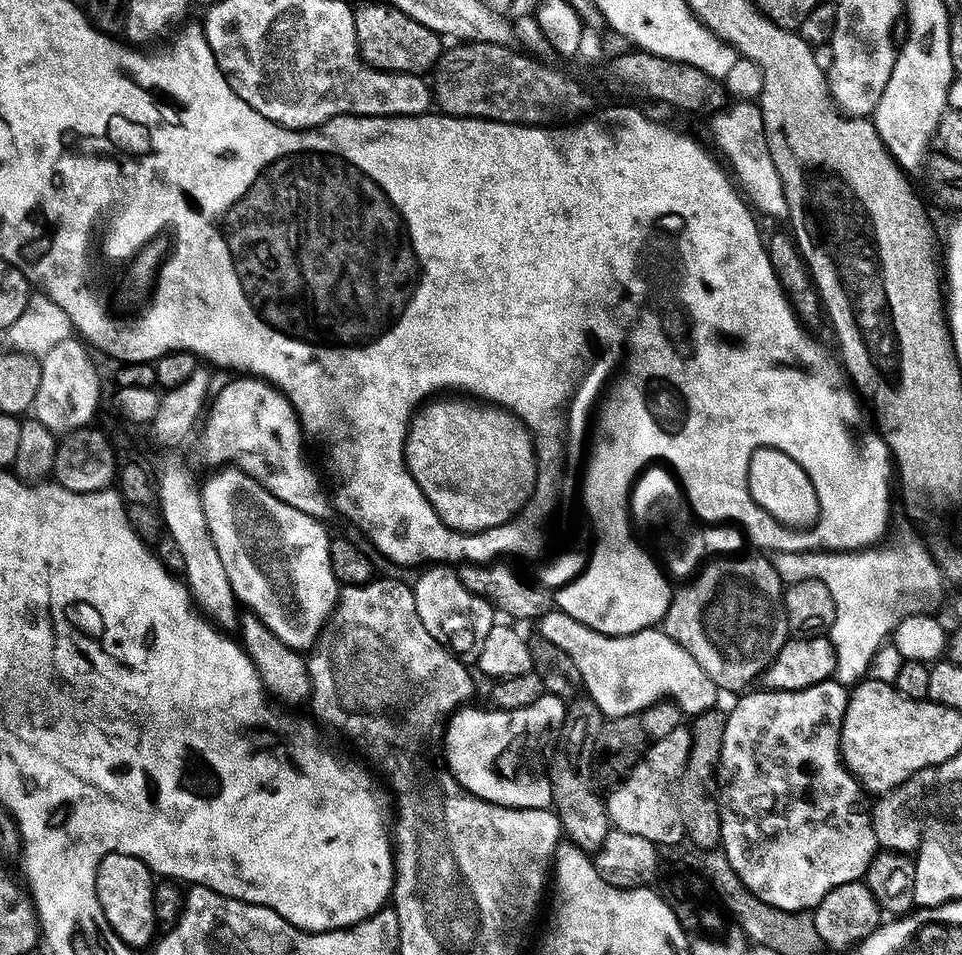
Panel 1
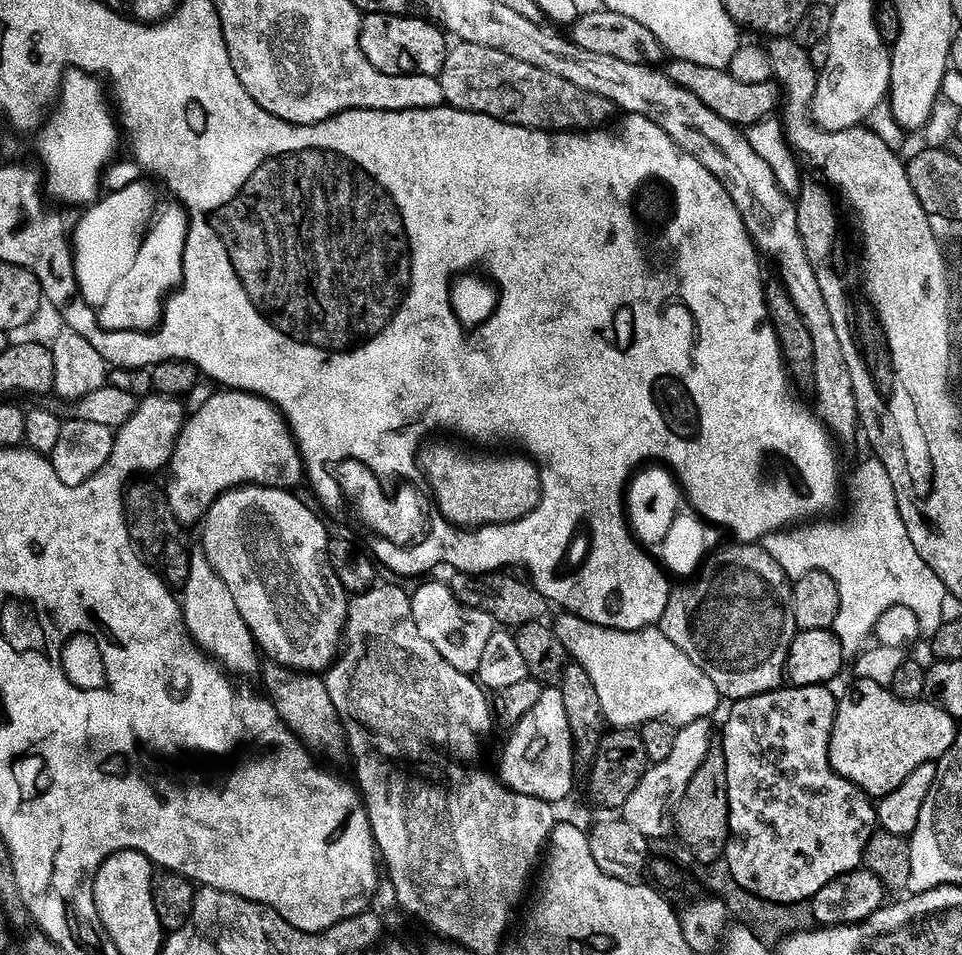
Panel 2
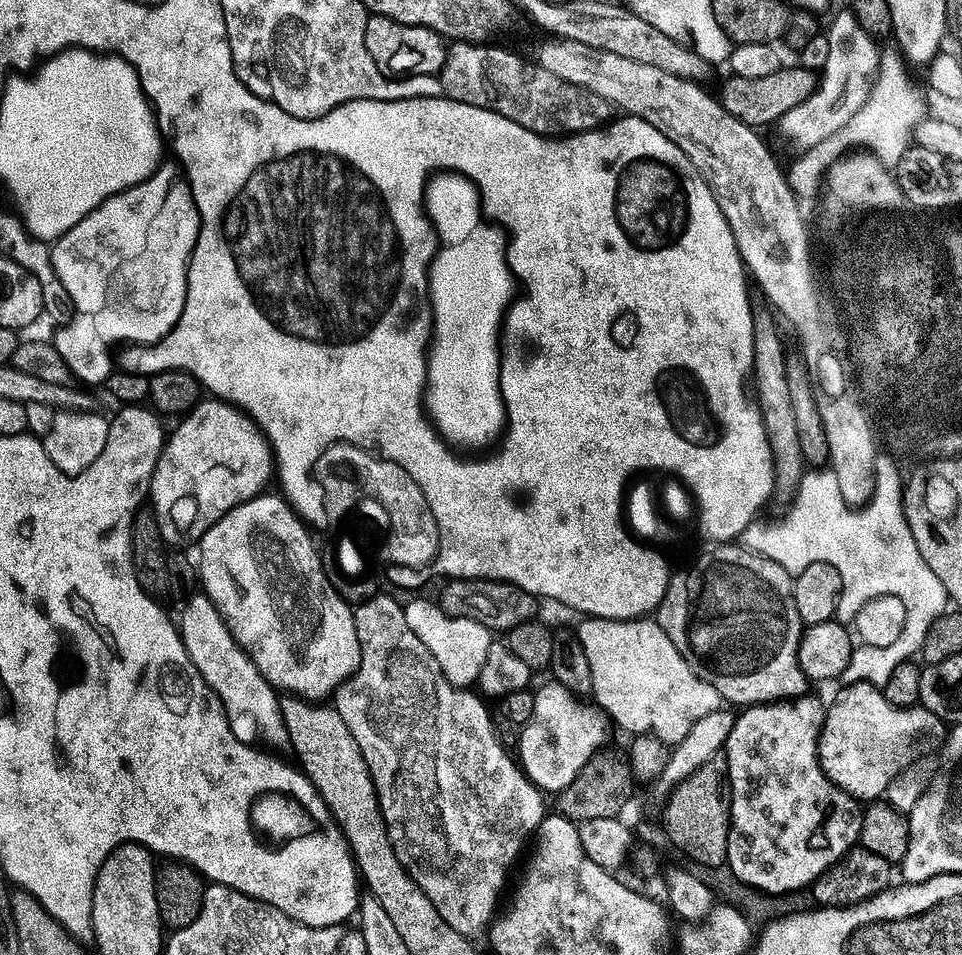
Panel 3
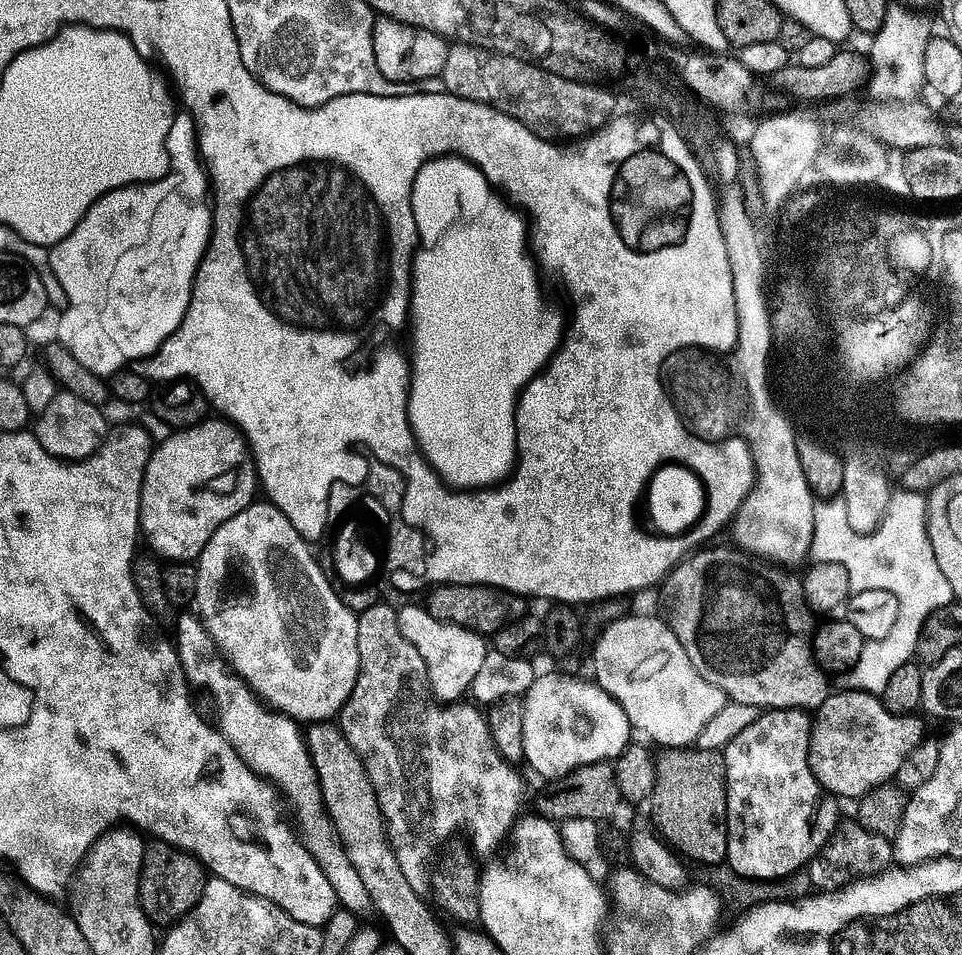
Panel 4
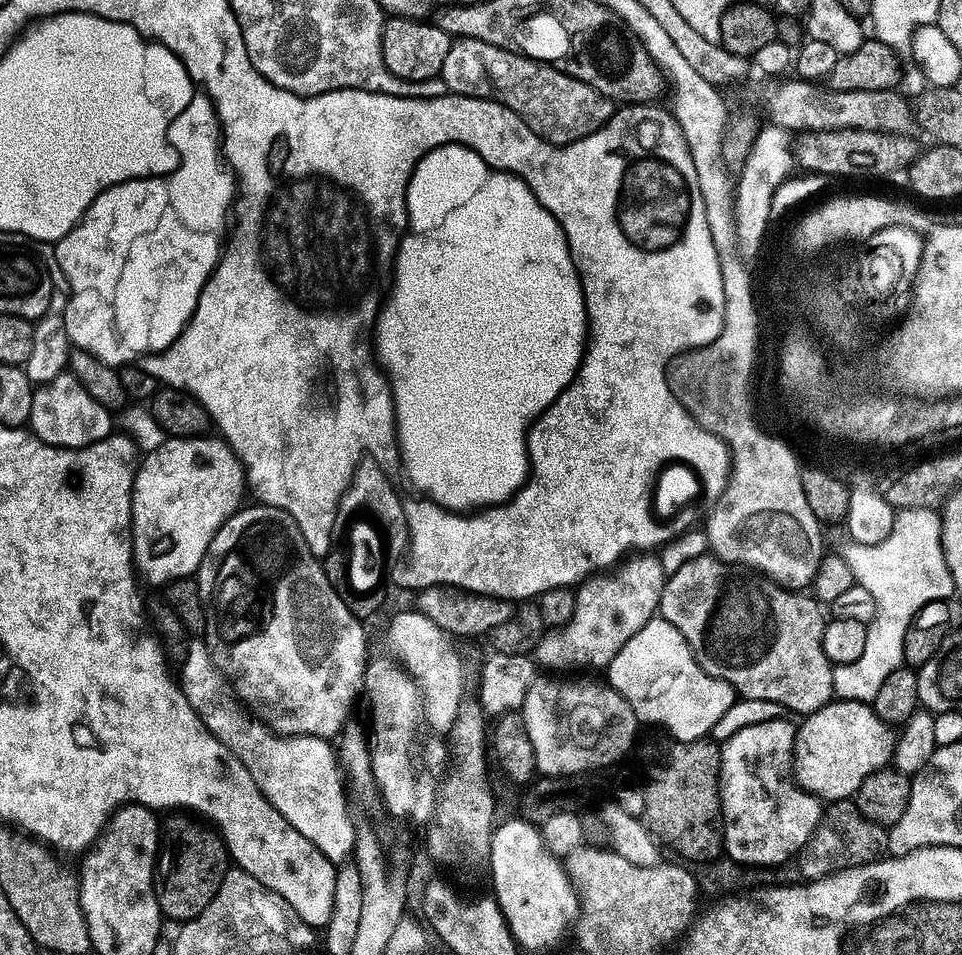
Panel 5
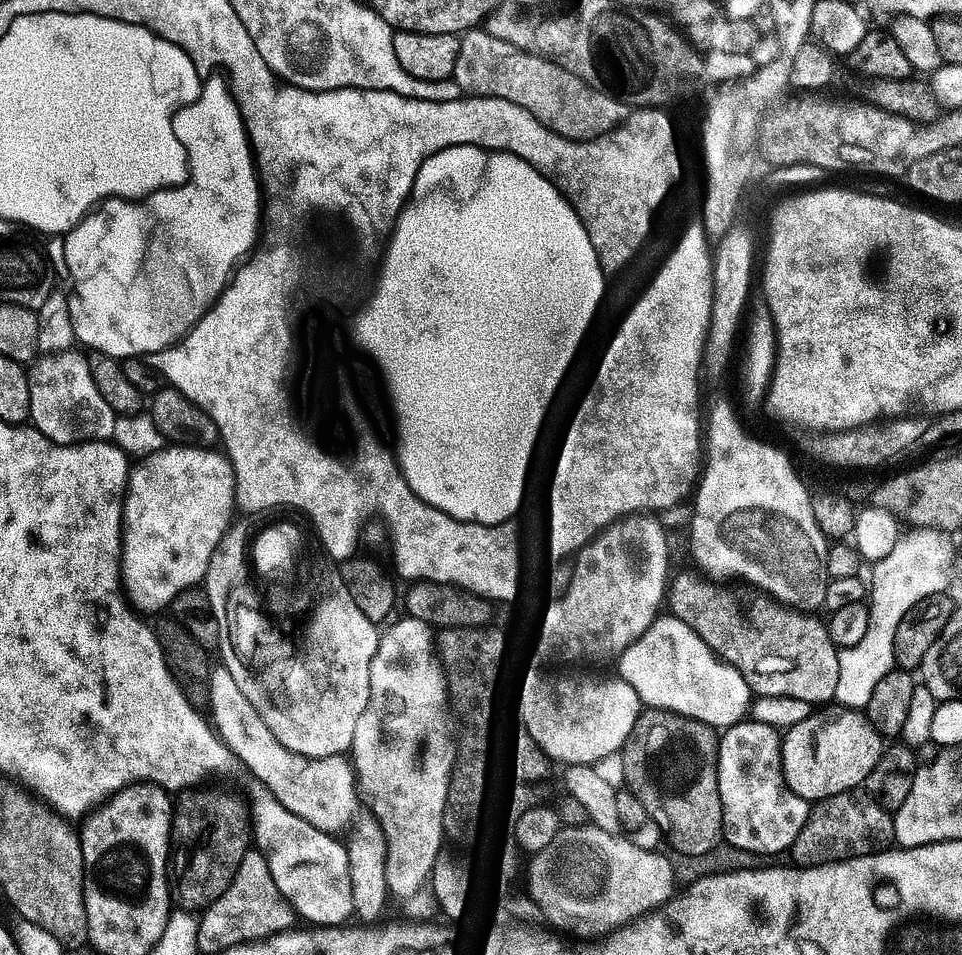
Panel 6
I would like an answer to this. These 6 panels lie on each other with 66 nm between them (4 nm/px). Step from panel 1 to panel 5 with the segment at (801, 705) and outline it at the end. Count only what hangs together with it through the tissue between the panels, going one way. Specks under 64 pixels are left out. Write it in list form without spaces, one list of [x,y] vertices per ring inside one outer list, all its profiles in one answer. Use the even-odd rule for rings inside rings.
[[[788,718],[749,726],[720,749],[720,791],[724,797],[724,851],[727,859],[750,868],[793,863],[814,838],[826,817],[825,805],[796,781],[797,725]]]

